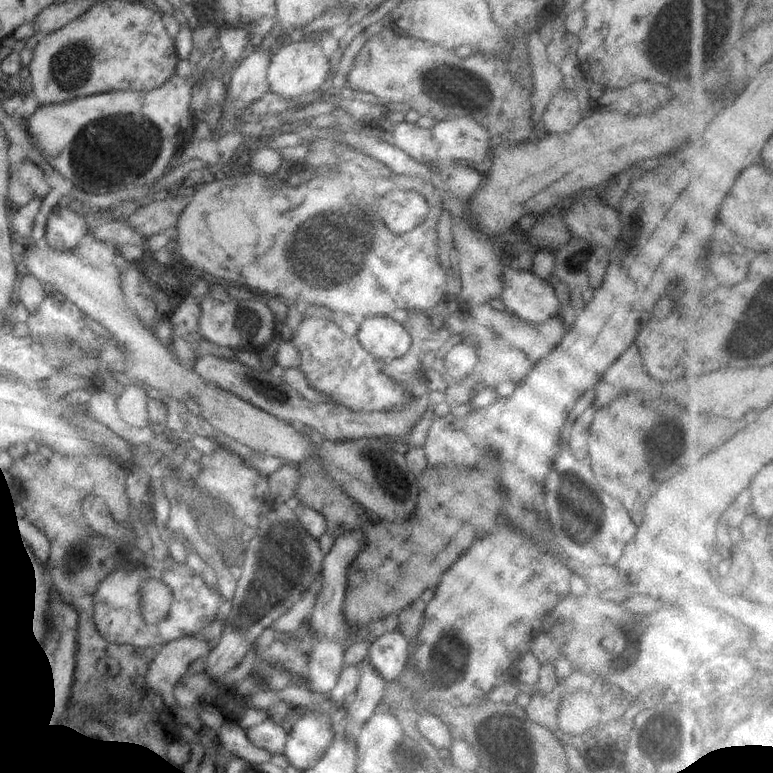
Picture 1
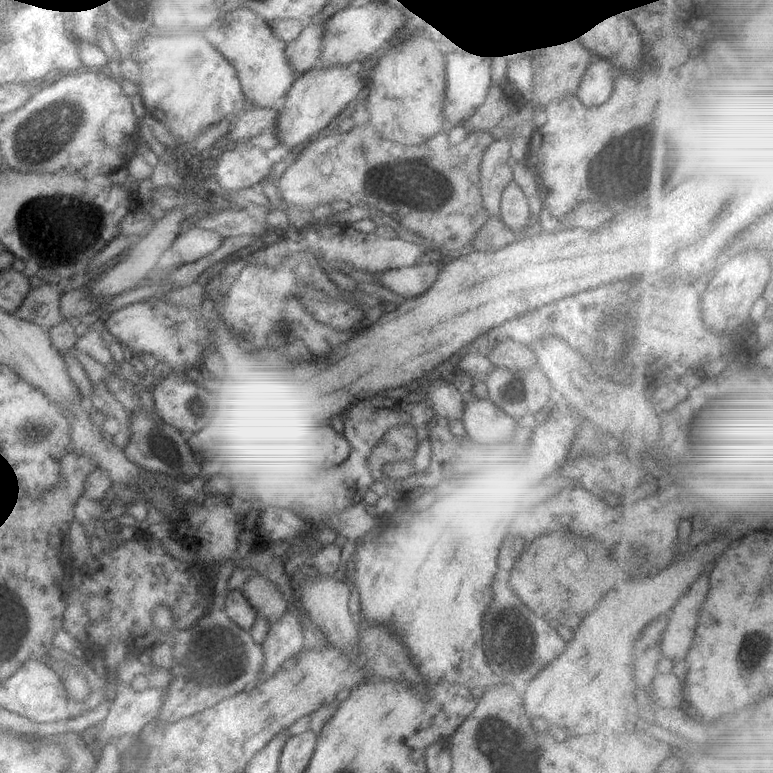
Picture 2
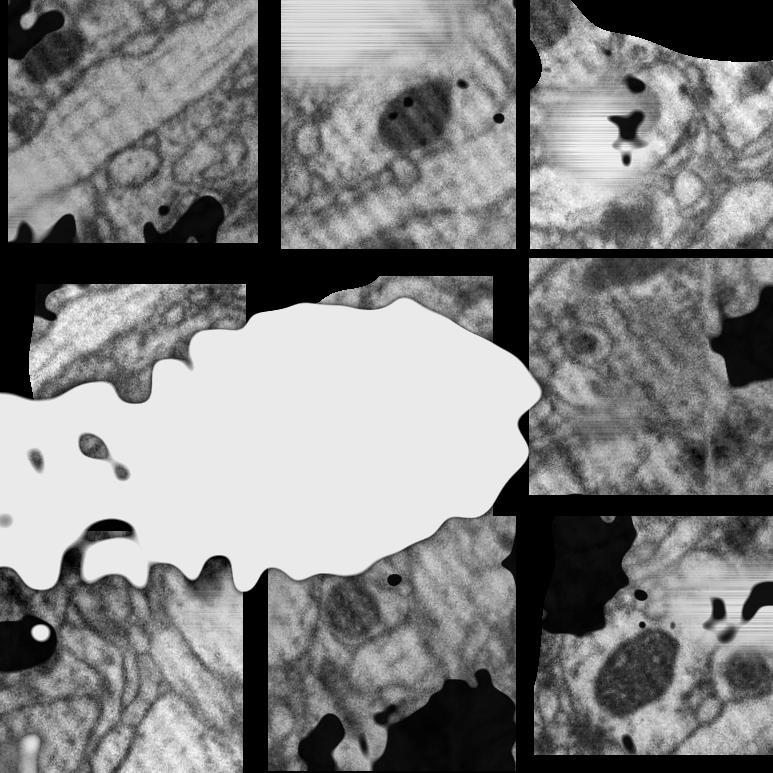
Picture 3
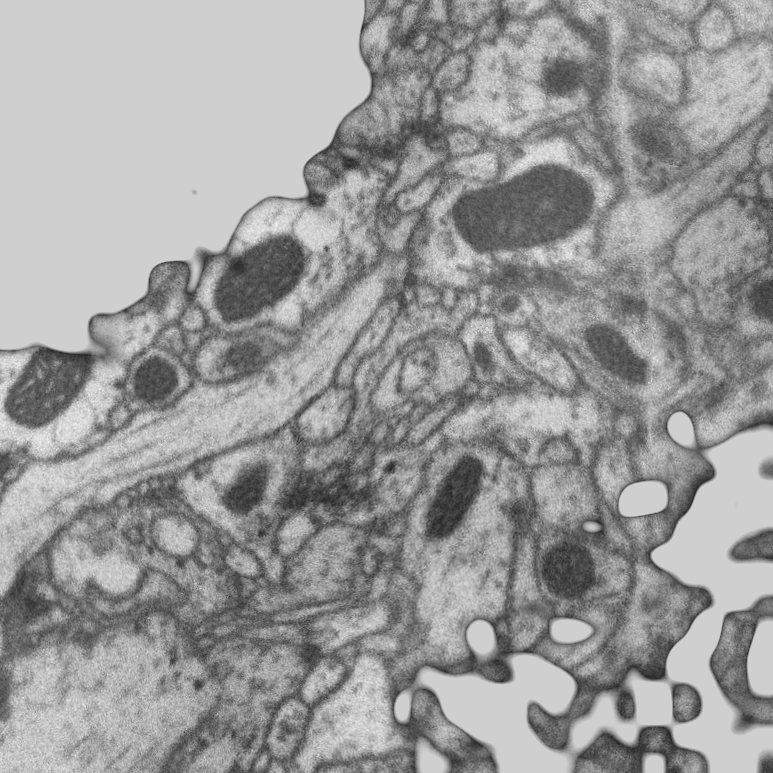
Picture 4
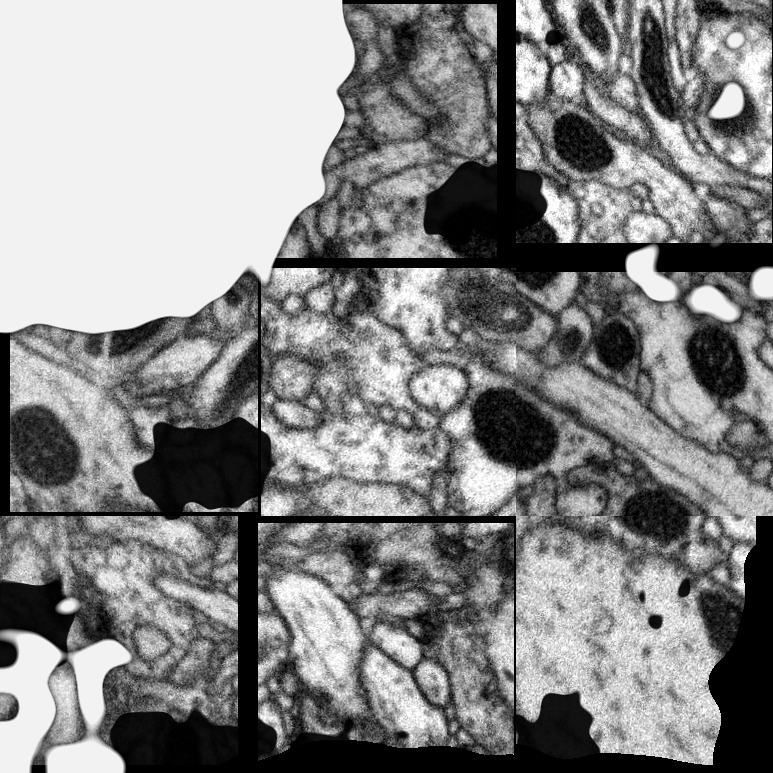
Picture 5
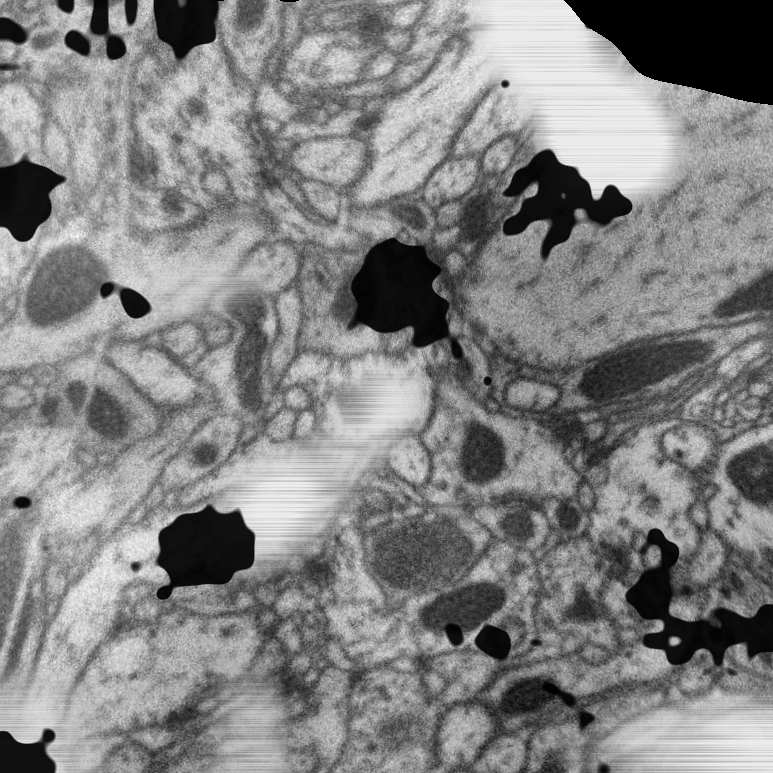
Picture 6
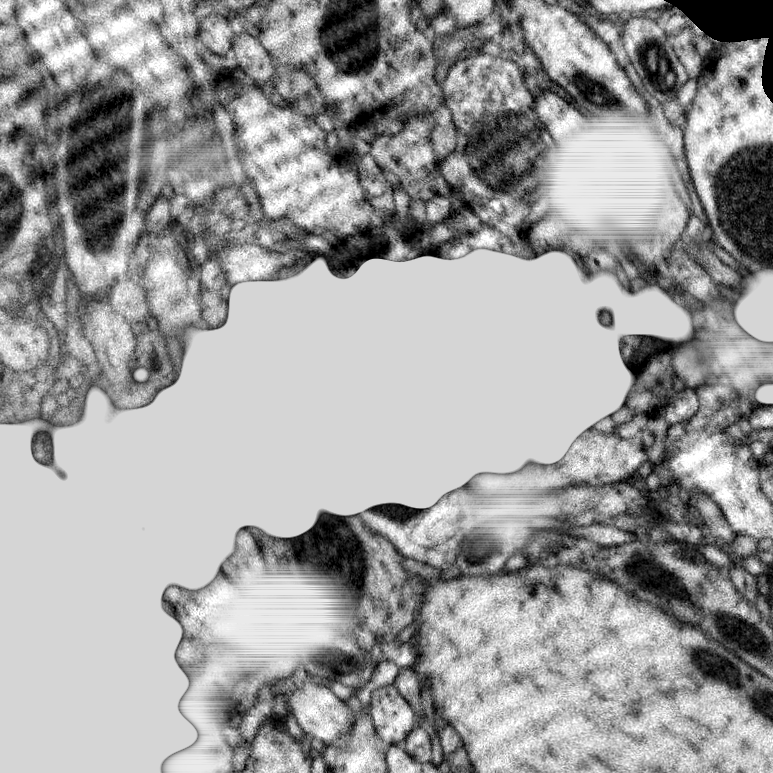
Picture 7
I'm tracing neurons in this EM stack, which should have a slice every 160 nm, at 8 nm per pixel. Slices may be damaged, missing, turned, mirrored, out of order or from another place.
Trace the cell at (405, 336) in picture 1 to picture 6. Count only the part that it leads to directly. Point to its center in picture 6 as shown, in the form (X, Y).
(409, 457)

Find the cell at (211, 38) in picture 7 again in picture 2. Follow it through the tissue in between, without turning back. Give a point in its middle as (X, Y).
(596, 85)

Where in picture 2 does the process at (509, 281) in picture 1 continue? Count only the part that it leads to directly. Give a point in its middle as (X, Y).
(487, 424)

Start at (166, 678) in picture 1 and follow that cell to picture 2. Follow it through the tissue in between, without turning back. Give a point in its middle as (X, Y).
(131, 711)

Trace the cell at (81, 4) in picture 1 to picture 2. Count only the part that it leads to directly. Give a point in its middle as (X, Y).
(7, 99)

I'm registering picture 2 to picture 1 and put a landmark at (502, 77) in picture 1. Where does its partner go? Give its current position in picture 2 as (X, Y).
(460, 186)

